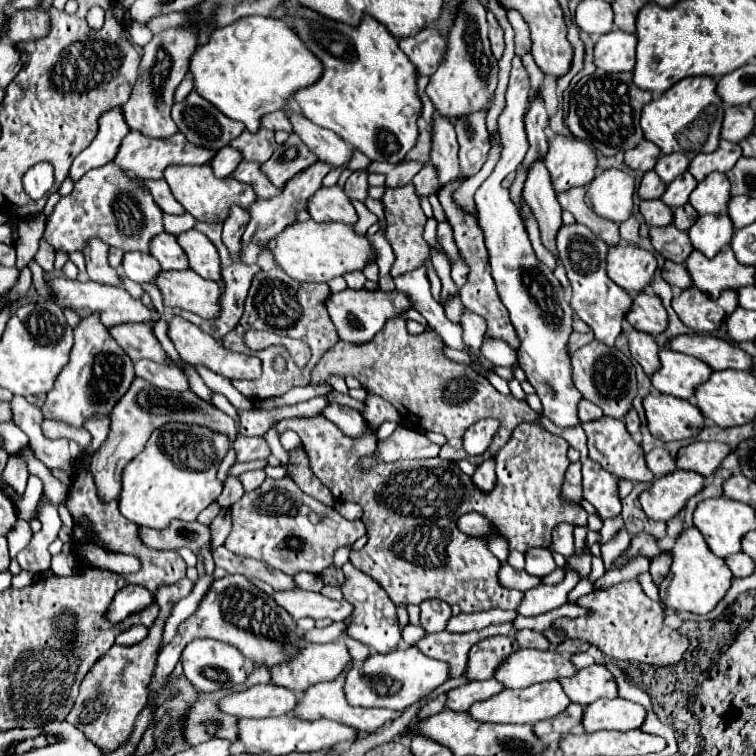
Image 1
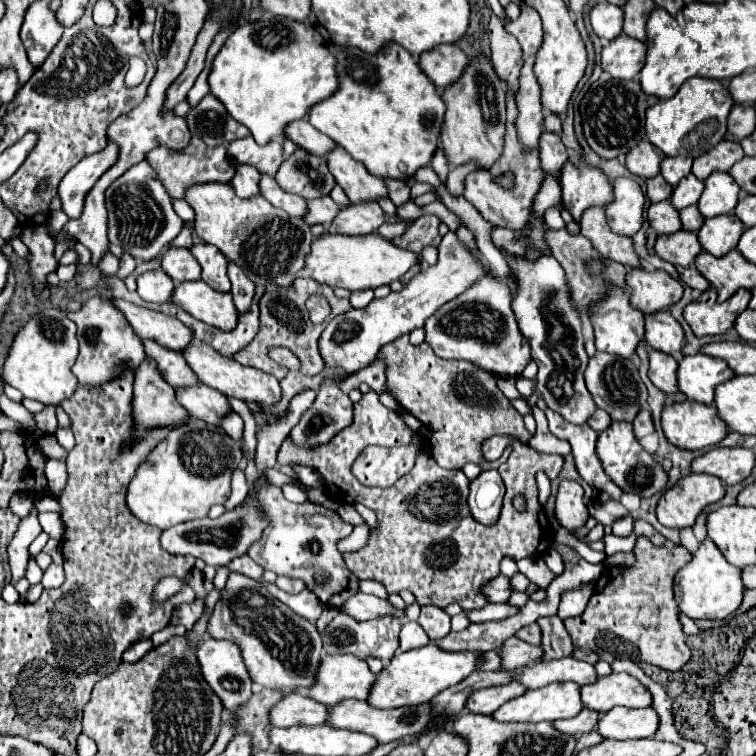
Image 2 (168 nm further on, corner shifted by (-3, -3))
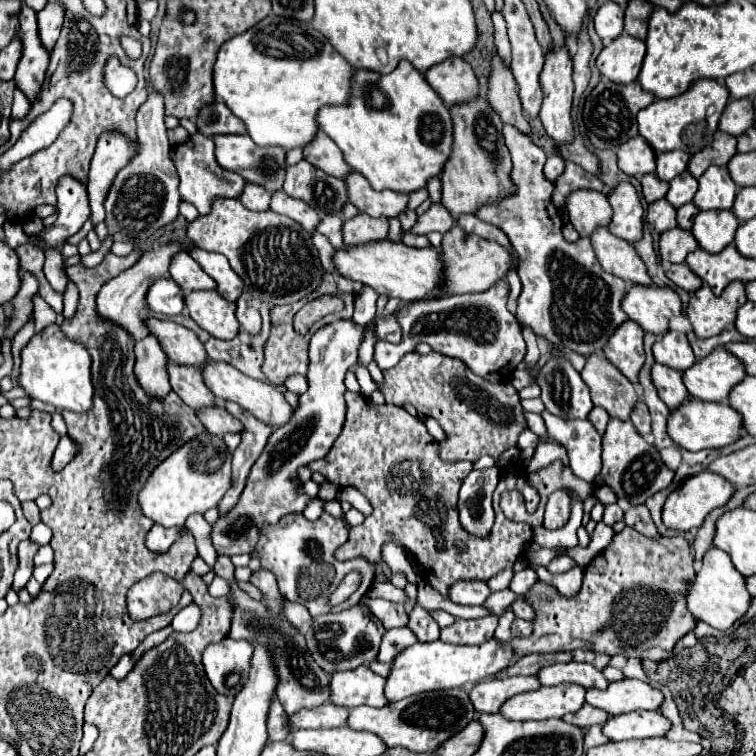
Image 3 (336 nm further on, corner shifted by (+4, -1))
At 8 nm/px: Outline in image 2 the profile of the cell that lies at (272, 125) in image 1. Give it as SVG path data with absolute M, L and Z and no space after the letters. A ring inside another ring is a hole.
M307 118L303 120L295 120L287 126L285 136L295 142L299 148L317 154L317 156L327 156L329 150L335 146L335 142L331 138L327 138L323 132L319 132L317 128L313 128Z

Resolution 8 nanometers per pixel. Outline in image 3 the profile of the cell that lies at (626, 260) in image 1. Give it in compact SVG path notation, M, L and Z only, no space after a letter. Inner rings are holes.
M636 284L622 300L622 310L628 314L630 320L642 326L644 332L662 336L670 330L668 320L682 314L682 302L678 294L670 288Z

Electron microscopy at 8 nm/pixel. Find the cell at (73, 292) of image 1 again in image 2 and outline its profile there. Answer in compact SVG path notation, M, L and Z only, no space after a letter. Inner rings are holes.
M111 298L111 304L115 304L115 308L119 308L119 312L123 312L129 326L133 328L133 332L139 338L155 340L177 352L183 350L193 338L193 332L177 318L165 316L165 314L149 310L149 308L141 308L137 304L131 304L121 298Z

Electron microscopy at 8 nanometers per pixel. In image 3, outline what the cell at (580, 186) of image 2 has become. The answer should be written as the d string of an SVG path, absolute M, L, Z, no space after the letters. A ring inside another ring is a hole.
M576 190L568 196L566 208L570 222L580 234L580 238L590 238L600 226L608 226L612 218L612 208L606 194L594 190Z

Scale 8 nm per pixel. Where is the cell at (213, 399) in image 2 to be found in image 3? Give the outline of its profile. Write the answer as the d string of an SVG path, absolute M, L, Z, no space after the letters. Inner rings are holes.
M214 406L214 408L204 408L196 412L200 422L206 426L210 434L226 434L226 432L244 432L244 426L228 414L224 406Z

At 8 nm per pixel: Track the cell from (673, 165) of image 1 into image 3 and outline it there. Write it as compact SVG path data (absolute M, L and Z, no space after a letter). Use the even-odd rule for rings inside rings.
M670 150L670 152L662 152L656 158L656 174L660 180L670 182L672 178L676 178L678 174L682 174L688 166L688 154L684 150Z

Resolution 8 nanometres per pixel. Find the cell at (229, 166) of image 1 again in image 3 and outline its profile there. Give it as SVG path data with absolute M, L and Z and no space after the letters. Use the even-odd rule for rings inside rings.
M246 184L242 196L240 196L240 202L248 208L248 210L254 210L254 212L266 212L270 210L270 198L272 194L268 190L264 190L262 186L256 186L256 184Z

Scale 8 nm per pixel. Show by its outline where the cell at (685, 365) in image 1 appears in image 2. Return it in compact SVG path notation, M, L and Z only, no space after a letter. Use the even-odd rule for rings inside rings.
M699 352L695 356L683 356L679 360L677 388L681 394L685 394L687 400L711 404L715 386L729 380L731 376L733 372L723 360Z

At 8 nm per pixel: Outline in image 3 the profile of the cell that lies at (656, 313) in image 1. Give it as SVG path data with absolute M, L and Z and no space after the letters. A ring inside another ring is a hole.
M674 330L660 336L652 350L654 350L654 358L658 364L664 364L680 372L688 370L696 362L696 356L686 340L686 334L680 334Z

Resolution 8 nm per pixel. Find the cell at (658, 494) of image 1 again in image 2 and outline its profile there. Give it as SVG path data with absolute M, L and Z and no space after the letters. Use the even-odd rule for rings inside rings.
M687 474L683 476L673 488L665 490L663 496L659 498L657 504L657 520L667 526L667 528L685 528L685 526L693 526L695 518L699 516L699 512L707 506L713 504L717 500L721 500L725 494L723 482L715 476L709 474Z

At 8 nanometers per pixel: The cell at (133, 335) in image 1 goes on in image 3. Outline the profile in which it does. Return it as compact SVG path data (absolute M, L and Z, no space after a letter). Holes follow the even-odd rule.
M168 364L168 374L170 374L170 384L172 390L194 410L202 408L212 408L216 406L214 394L208 390L204 384L204 376L200 368L194 366L178 366L178 364Z

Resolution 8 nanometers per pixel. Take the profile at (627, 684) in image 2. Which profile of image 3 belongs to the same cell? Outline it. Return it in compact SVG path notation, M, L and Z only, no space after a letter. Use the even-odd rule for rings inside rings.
M622 680L612 682L608 690L590 688L586 692L586 702L606 710L608 714L628 714L634 710L658 710L662 706L664 694L642 680Z

